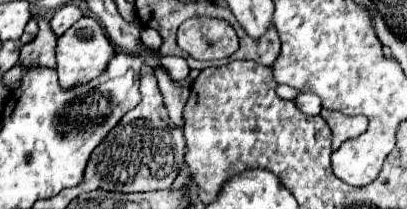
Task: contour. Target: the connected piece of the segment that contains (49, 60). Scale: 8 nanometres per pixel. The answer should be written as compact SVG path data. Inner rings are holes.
M42 17L38 19L38 27L40 33L36 35L34 41L26 43L20 47L20 65L30 69L30 67L54 67L56 65L56 57L54 57L54 45L58 41L58 37L54 35L54 31L50 29L50 23Z

